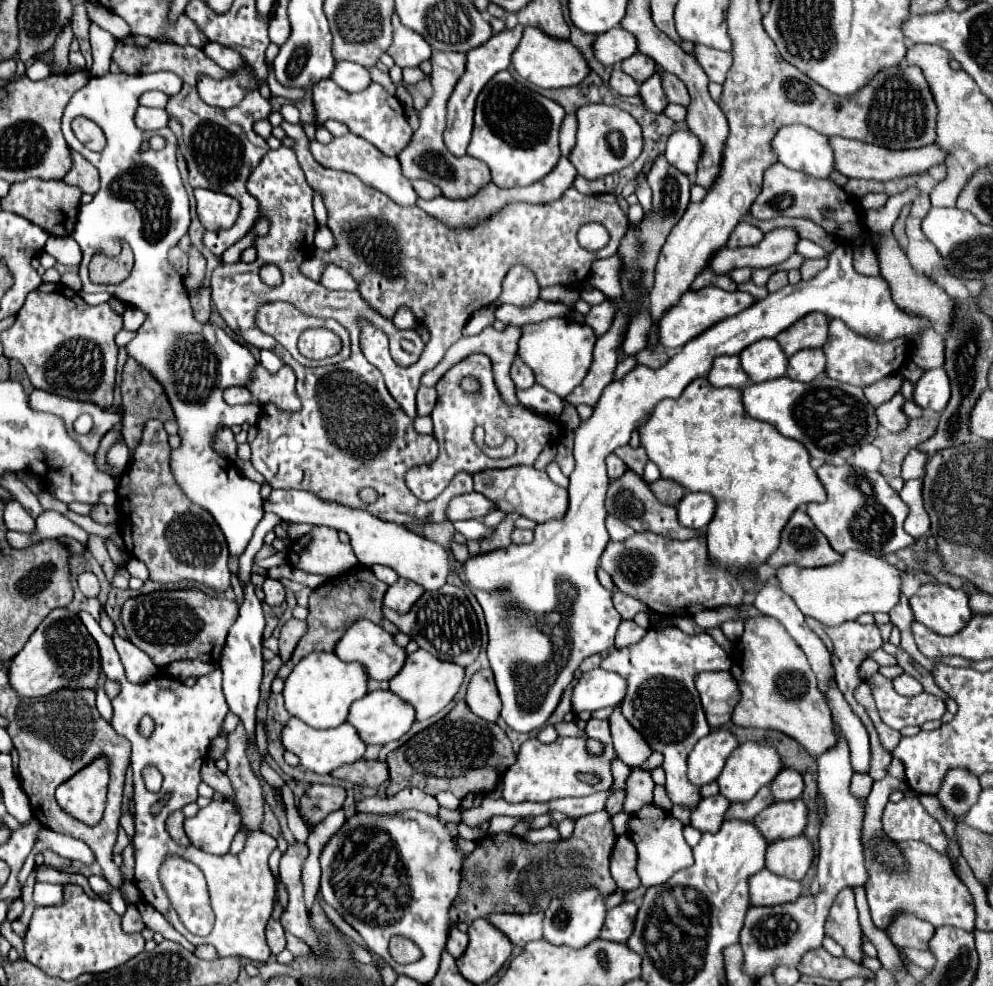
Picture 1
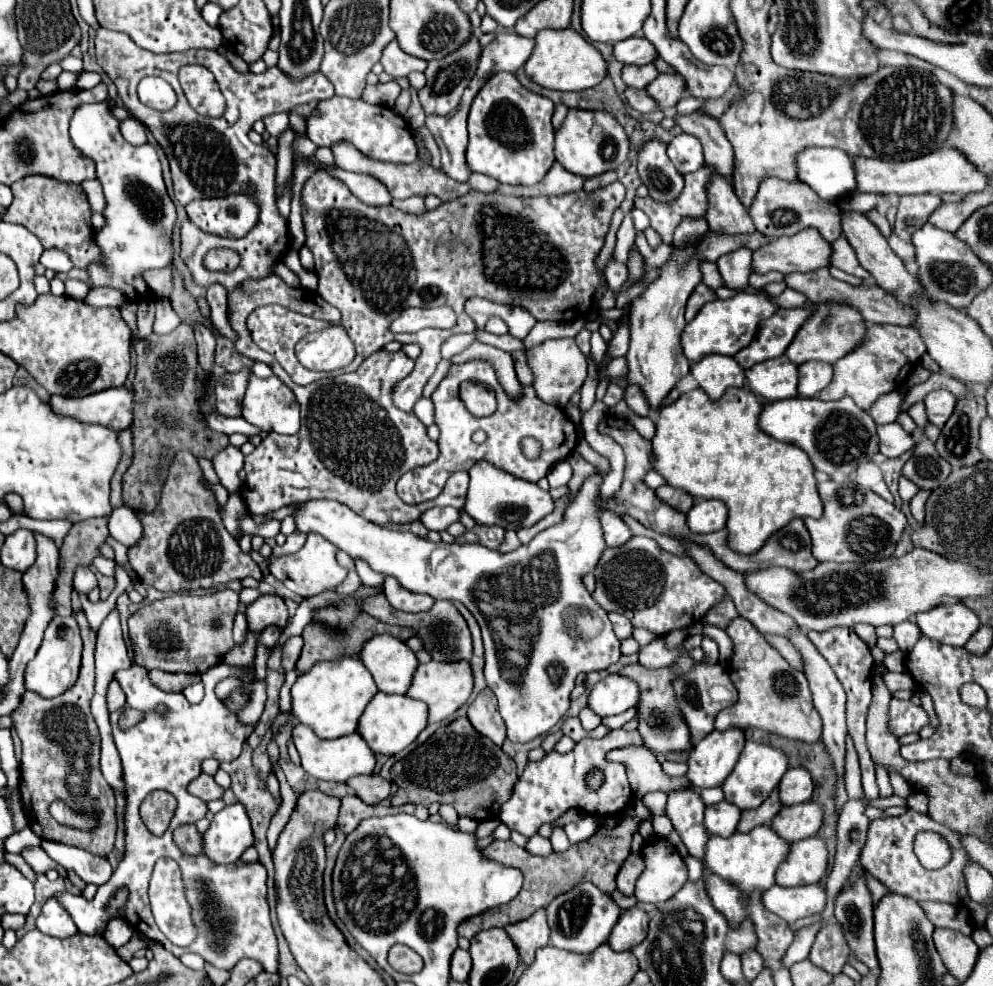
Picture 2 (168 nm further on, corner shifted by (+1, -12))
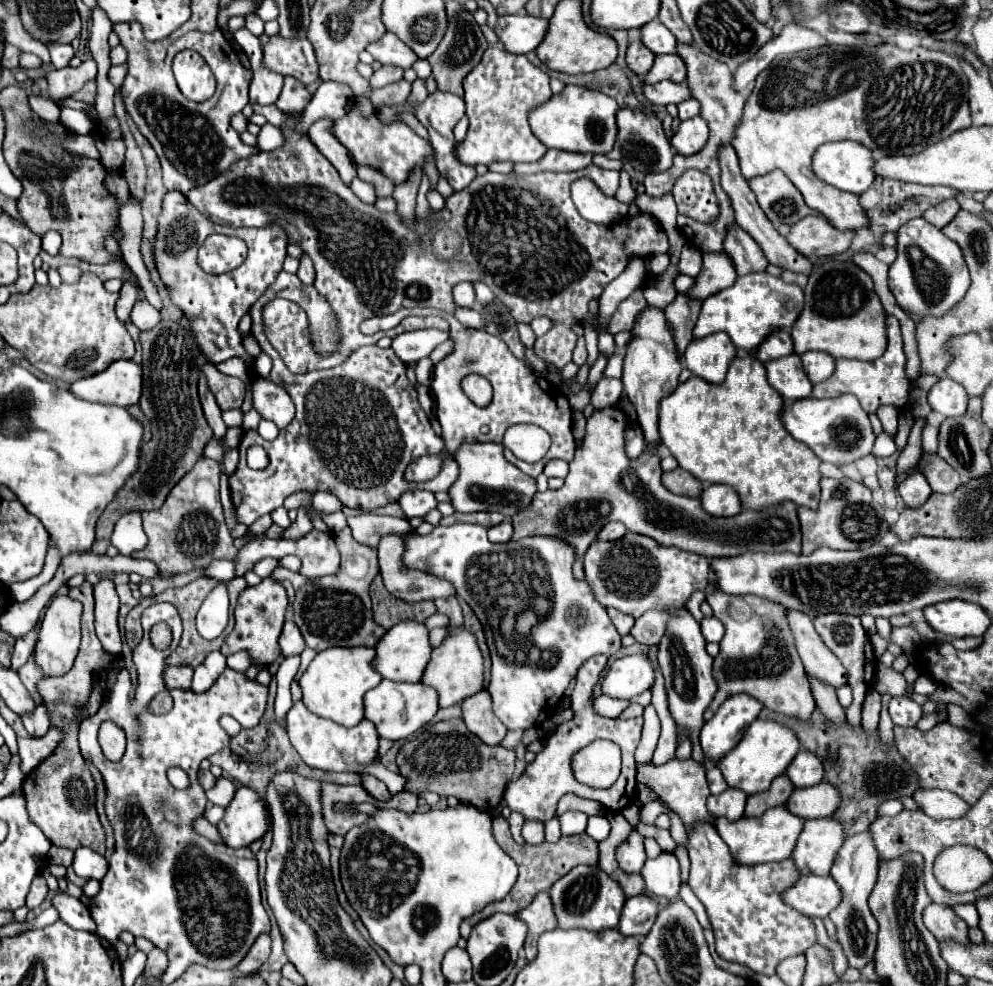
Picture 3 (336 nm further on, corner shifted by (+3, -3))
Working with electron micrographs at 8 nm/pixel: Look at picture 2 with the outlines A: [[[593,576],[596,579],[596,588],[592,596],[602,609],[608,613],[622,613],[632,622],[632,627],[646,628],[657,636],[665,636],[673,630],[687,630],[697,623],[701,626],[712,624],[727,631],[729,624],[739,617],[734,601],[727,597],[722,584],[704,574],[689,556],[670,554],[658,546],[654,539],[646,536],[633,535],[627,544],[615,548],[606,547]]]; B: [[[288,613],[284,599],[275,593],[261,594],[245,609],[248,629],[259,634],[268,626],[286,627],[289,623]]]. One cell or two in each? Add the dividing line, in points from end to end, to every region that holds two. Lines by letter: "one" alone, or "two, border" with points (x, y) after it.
A: two, border (727, 597), (713, 607), (699, 622)
B: one

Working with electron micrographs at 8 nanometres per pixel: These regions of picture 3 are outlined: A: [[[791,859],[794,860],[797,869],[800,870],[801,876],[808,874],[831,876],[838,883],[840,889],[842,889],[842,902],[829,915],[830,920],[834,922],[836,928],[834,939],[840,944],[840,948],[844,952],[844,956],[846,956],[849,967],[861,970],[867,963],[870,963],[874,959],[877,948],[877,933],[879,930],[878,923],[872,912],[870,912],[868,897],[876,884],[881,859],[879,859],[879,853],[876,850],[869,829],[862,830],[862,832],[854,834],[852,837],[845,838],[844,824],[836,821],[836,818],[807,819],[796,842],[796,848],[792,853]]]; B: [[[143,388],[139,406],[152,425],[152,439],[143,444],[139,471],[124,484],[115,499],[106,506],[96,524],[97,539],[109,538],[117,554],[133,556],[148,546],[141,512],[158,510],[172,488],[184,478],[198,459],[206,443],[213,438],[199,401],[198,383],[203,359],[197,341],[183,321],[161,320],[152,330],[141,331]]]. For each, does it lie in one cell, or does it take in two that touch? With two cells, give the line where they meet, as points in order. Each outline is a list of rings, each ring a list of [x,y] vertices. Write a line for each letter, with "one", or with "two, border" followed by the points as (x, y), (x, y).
A: two, border (845, 838), (831, 864), (831, 875)
B: two, border (140, 512), (129, 511), (124, 514), (114, 524), (111, 535), (108, 537)

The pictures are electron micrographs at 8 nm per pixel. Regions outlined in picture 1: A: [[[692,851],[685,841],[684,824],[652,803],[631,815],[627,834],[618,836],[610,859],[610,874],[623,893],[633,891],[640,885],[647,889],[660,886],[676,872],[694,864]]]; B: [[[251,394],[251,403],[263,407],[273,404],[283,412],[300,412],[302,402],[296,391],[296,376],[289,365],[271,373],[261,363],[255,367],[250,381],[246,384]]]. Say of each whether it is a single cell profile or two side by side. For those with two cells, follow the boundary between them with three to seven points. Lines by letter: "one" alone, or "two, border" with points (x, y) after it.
A: two, border (626, 834), (632, 839), (635, 846), (637, 853), (635, 870), (641, 884)
B: one

